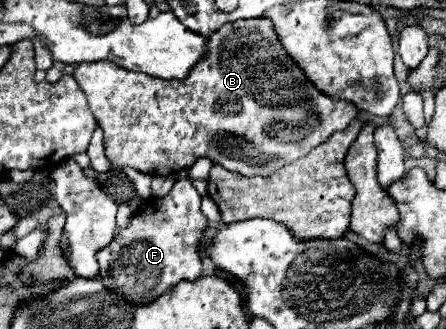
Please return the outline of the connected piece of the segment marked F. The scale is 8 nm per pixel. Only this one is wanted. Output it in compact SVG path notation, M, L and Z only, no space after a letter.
M179 178L167 196L153 198L109 246L97 252L101 282L129 304L149 304L181 280L197 280L205 226L199 192L189 178Z

